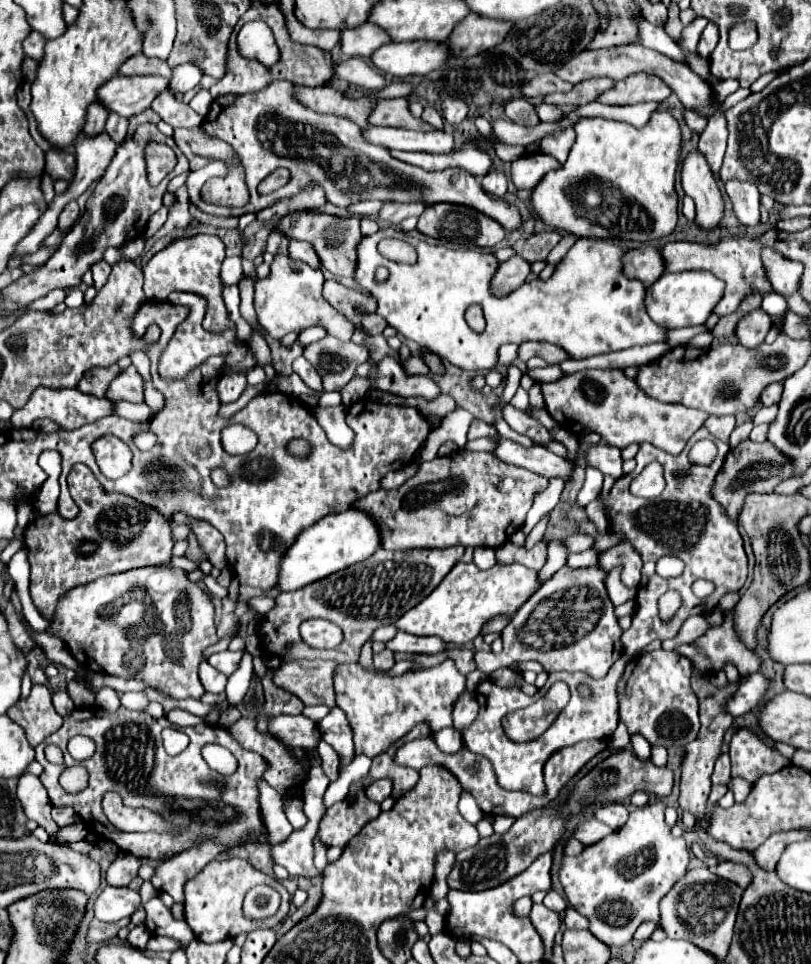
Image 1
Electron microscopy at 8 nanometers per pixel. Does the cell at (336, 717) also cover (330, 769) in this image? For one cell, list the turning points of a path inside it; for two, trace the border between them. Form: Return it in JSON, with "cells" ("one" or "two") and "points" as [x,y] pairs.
{"cells":"two","points":[[321,740],[327,742],[339,754],[341,767]]}

